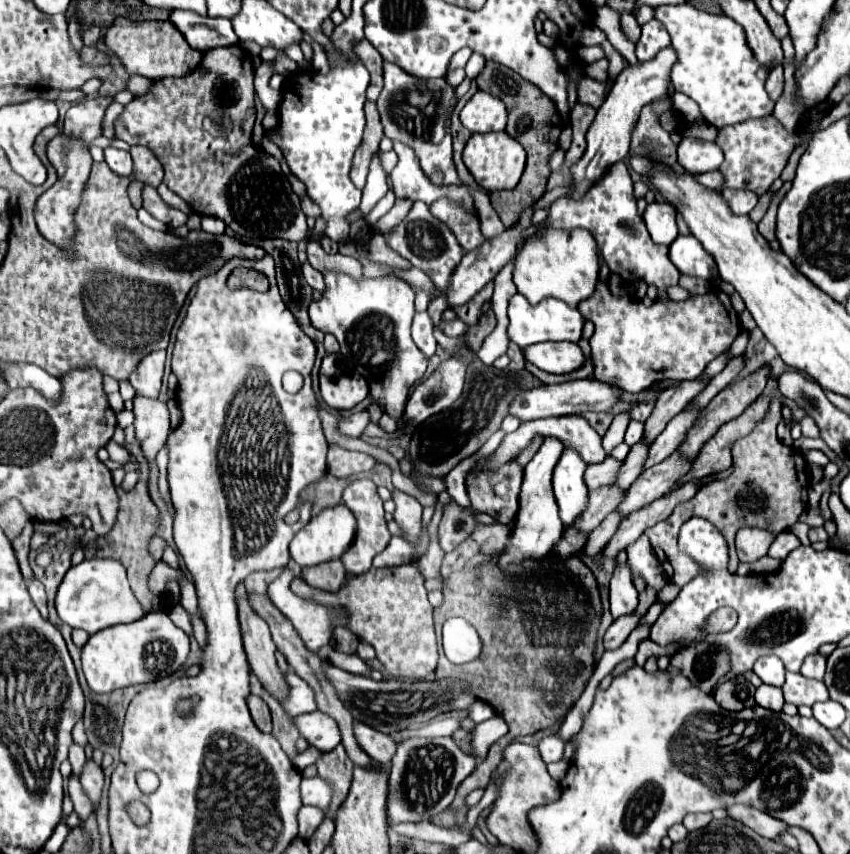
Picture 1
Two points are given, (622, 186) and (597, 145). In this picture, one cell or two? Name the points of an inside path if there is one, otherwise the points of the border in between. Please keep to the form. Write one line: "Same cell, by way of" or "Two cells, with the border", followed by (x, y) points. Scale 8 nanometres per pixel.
Two cells, with the border (572, 203), (584, 199), (590, 188), (597, 184), (616, 162), (623, 161)

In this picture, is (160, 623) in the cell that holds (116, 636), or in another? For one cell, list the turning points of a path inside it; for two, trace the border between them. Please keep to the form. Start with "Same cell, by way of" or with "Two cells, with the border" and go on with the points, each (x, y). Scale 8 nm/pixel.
Same cell, by way of (138, 629)

